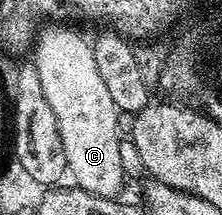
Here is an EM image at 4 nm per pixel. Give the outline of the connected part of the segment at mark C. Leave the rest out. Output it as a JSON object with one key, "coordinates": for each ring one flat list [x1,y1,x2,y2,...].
{"coordinates":[[66,26,48,27,51,28,39,35,39,56,34,56,33,62,39,69,41,85,59,122,70,178,75,178,72,179,74,186,82,191,114,199,125,182,118,145,121,113,113,105,113,97,109,97,105,80,97,70,94,46,79,35,70,35]]}

